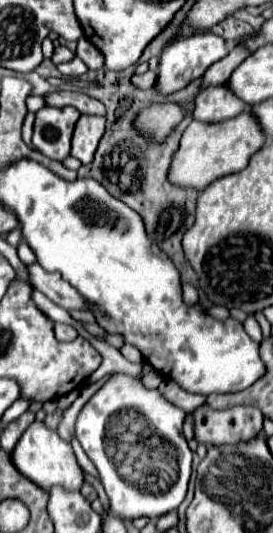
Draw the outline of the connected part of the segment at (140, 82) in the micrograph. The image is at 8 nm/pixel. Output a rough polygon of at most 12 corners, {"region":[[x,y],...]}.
{"region":[[153,72],[131,76],[131,84],[139,90],[153,86]]}

